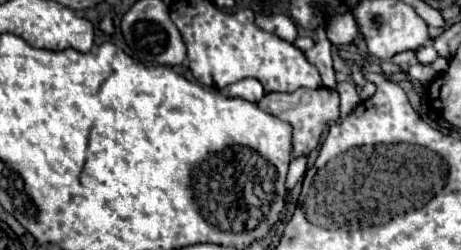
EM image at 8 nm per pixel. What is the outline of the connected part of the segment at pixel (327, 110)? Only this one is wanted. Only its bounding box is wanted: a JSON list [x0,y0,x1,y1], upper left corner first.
[257,88,339,158]

